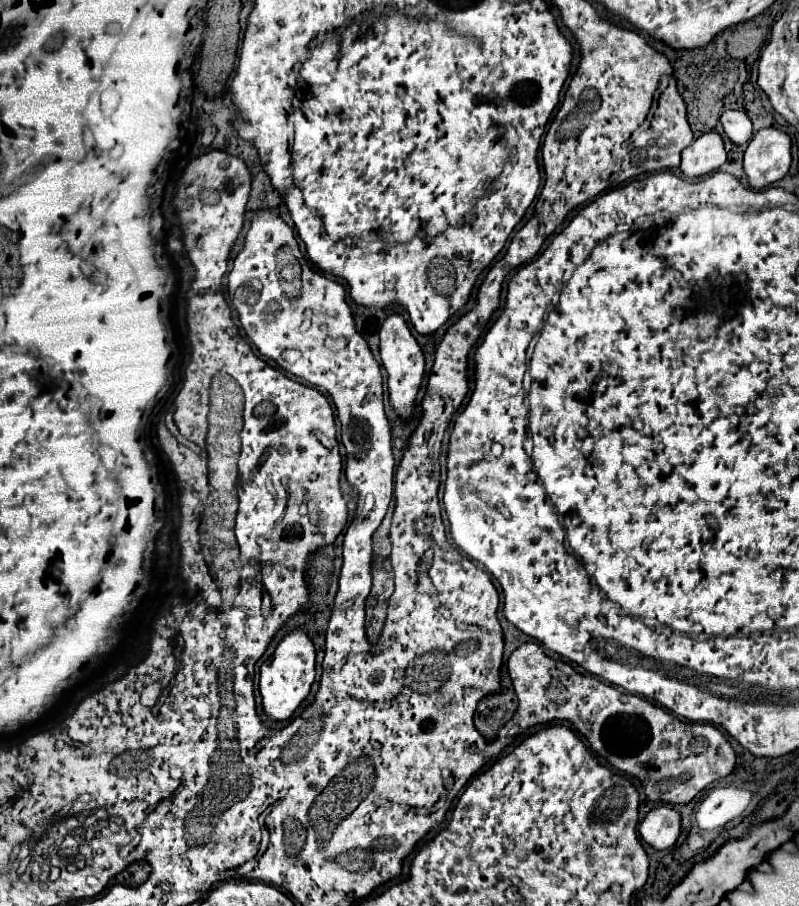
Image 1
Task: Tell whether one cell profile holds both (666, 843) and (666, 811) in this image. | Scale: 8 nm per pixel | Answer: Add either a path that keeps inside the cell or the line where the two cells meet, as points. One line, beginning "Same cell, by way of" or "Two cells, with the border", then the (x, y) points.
Same cell, by way of (674, 829)

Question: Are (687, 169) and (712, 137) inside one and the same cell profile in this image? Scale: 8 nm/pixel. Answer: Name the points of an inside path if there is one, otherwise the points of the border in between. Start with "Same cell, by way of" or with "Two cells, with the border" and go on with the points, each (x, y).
Same cell, by way of (698, 168), (701, 153)

